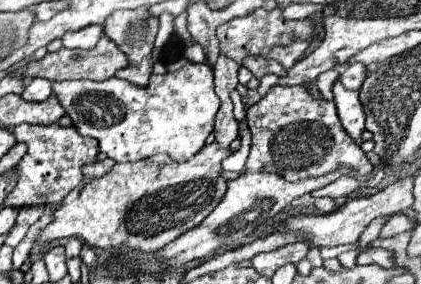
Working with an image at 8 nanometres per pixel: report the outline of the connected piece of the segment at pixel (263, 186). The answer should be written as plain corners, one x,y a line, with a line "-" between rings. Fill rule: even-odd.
237,90
231,92
230,98
234,107
234,116
239,123
241,147
237,152
223,160
222,168
224,171
242,171
243,176
227,182
227,192
221,198
221,202
217,204
217,208
213,208
213,212
201,224
193,226
191,230
187,230
185,234
181,234
173,242
165,244
161,250
157,250
155,260
151,260
151,264
167,266
167,268
183,268
183,266
193,264
197,260
207,262
207,260
215,258
217,254
233,250
233,248
241,246
261,224
265,224
267,220
277,216
295,198
299,198
303,194
309,194
317,188
323,188
329,182
333,182
333,180
337,180
339,176
345,174
345,168
341,168
341,172
333,172
329,176
319,176
319,178
313,178
313,180
301,180
297,184
289,184
289,182
281,180
281,176
273,176
273,174
251,174
245,168
251,143
251,132
247,123
243,122
246,115
245,105

